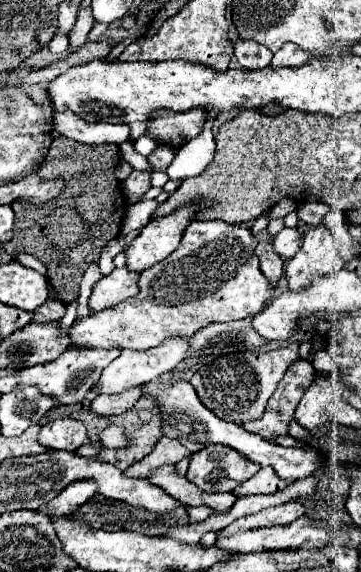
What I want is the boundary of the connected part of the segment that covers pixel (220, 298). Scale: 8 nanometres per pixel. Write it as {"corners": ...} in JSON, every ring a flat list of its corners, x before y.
{"corners":[[194,220,180,246,156,266,140,272,140,292,108,310,76,320,68,336,74,348,146,350,170,336,192,336,210,322,232,322,258,314,272,298,254,254,256,238,244,226]]}

